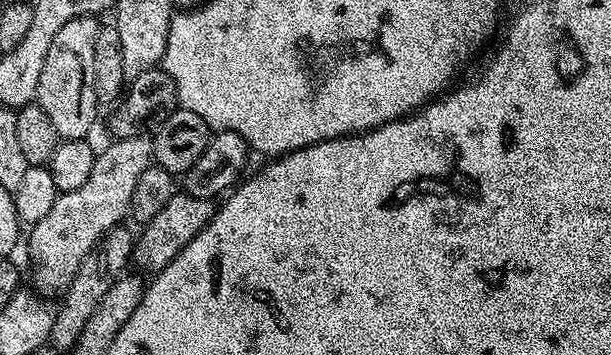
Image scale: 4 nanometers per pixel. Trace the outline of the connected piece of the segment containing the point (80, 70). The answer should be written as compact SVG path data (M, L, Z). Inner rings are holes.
M94 16L68 20L48 47L44 69L40 71L36 105L44 108L48 120L52 120L52 125L56 127L59 139L86 138L100 113L94 71L94 45L99 25L99 19Z

